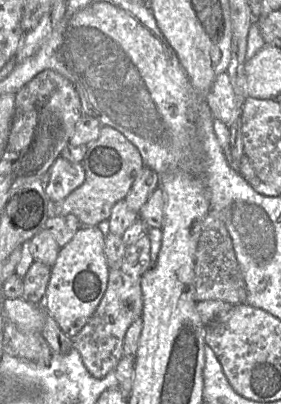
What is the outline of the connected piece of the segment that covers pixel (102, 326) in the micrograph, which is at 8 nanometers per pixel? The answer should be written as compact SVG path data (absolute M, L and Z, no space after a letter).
M145 233L135 243L126 247L122 259L110 269L108 286L100 304L81 331L71 338L73 346L79 351L84 365L93 377L104 378L116 369L124 356L126 332L134 321L142 318L141 281L150 267L150 239L148 233Z

